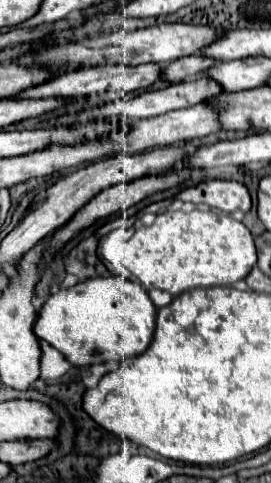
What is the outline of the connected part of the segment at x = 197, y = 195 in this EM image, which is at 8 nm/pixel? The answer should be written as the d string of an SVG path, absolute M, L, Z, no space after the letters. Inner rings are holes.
M212 179L212 181L202 181L194 187L183 188L172 198L182 201L192 201L192 203L204 203L208 207L216 207L224 213L234 213L234 211L248 211L252 201L250 193L244 184L238 181L228 181L228 179Z

